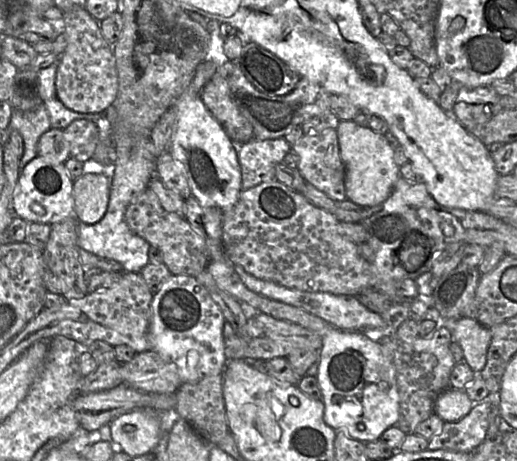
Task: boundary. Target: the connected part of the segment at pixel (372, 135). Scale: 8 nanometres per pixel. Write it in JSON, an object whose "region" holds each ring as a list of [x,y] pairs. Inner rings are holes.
{"region":[[[340,120],[336,128],[340,154],[345,165],[346,200],[363,207],[384,202],[399,178],[399,167],[394,160],[394,149],[386,137],[370,127],[360,126],[353,120]]]}

